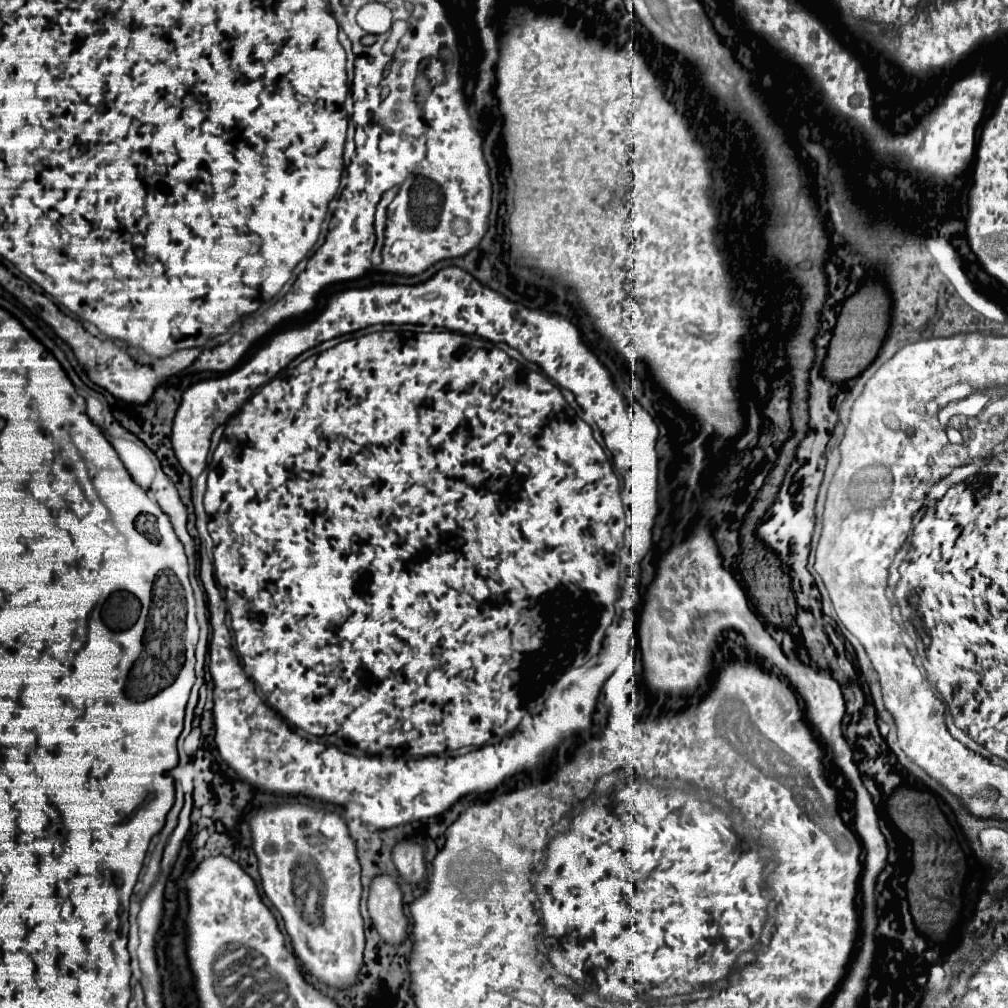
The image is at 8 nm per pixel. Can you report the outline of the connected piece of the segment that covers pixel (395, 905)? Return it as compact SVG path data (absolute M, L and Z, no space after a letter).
M375 876L369 886L369 914L373 926L385 942L403 942L407 938L407 916L403 914L403 894L393 876Z

